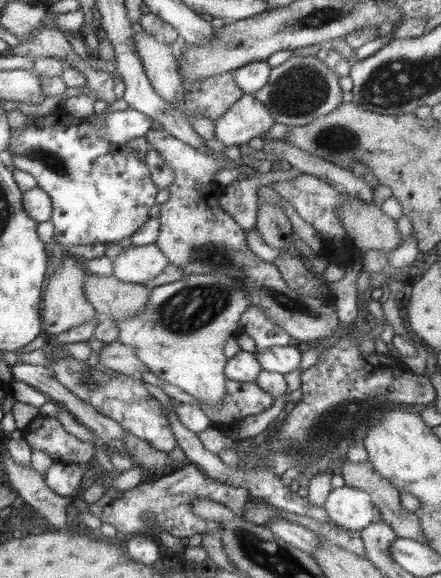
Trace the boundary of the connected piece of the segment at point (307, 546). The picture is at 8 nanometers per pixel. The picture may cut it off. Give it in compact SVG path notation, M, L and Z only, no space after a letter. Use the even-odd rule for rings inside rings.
M275 519L268 524L275 536L282 538L292 547L301 549L309 556L320 547L319 535L315 534L306 526L288 521L286 519Z

